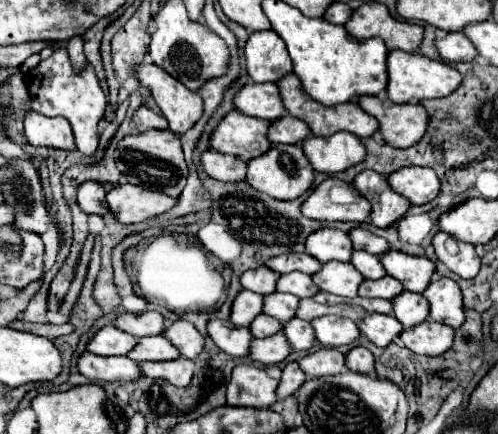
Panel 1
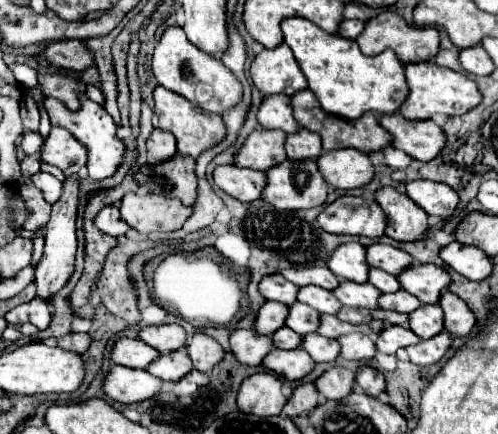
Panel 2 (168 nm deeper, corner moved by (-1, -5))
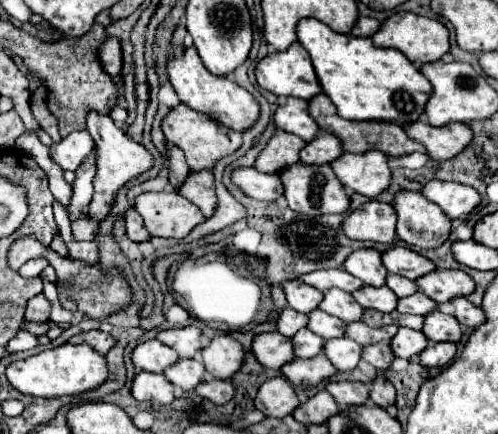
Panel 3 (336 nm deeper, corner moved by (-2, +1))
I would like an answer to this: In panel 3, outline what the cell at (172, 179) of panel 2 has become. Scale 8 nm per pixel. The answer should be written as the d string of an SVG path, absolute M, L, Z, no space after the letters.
M202 169L198 173L190 171L186 181L180 187L176 187L176 193L186 197L188 201L192 201L202 211L204 217L210 217L214 213L216 193L214 193L212 171L208 171L208 169Z

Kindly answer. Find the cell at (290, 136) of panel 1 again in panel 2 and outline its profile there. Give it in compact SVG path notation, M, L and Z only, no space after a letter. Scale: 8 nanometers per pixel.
M301 129L299 133L289 135L285 149L287 149L287 157L293 159L293 161L319 159L319 155L323 153L321 137L313 131L307 131L307 129Z

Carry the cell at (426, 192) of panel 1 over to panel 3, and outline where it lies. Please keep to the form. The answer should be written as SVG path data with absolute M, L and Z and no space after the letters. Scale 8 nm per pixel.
M440 179L428 181L422 187L422 195L436 203L450 219L466 217L480 203L480 195L472 187Z

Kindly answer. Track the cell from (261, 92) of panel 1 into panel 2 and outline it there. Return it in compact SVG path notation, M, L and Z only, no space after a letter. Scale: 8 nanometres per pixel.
M271 95L263 99L257 119L265 129L281 129L287 135L299 131L299 123L293 117L291 99L287 95Z

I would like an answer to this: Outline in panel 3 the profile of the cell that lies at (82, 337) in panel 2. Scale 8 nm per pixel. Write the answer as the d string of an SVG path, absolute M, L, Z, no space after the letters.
M88 331L88 333L82 333L80 335L80 341L88 343L90 347L94 347L102 355L116 343L116 339L110 333L104 333L104 331Z

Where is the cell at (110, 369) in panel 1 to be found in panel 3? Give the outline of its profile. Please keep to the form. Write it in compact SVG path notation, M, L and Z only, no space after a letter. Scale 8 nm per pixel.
M140 371L132 379L132 397L138 401L170 403L174 399L174 385L160 373Z

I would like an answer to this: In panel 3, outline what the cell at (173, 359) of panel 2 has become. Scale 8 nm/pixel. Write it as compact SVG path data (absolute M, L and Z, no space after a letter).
M180 359L164 371L164 377L170 383L180 385L184 391L194 391L198 381L204 381L206 369L200 359Z

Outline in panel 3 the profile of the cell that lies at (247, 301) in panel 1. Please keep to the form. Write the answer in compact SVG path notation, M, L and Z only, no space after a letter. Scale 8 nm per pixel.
M290 307L282 309L282 313L278 313L278 317L276 317L276 331L286 337L292 337L302 327L306 327L306 315L298 313Z

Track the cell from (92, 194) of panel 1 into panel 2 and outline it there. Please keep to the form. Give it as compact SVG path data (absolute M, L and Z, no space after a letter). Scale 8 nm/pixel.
M111 205L111 207L105 207L97 219L95 219L97 227L111 235L111 237L121 237L121 235L127 235L127 231L131 229L125 221L121 221L121 215L119 215L119 207L117 205Z

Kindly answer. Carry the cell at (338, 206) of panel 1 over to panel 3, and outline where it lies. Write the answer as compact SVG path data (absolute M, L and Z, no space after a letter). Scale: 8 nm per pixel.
M368 201L342 221L342 231L350 239L392 243L396 239L396 211L390 203Z

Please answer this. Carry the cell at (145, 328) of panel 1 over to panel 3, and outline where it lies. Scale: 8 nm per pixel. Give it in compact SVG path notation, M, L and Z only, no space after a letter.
M186 325L186 327L162 329L162 331L158 331L156 339L162 341L164 345L172 347L180 357L196 357L196 353L202 349L200 335L202 333L198 327Z

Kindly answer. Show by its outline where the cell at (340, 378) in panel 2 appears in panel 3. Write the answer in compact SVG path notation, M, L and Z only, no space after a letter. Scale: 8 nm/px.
M328 381L326 389L342 409L346 409L350 405L366 403L368 391L370 391L370 387L360 381Z

